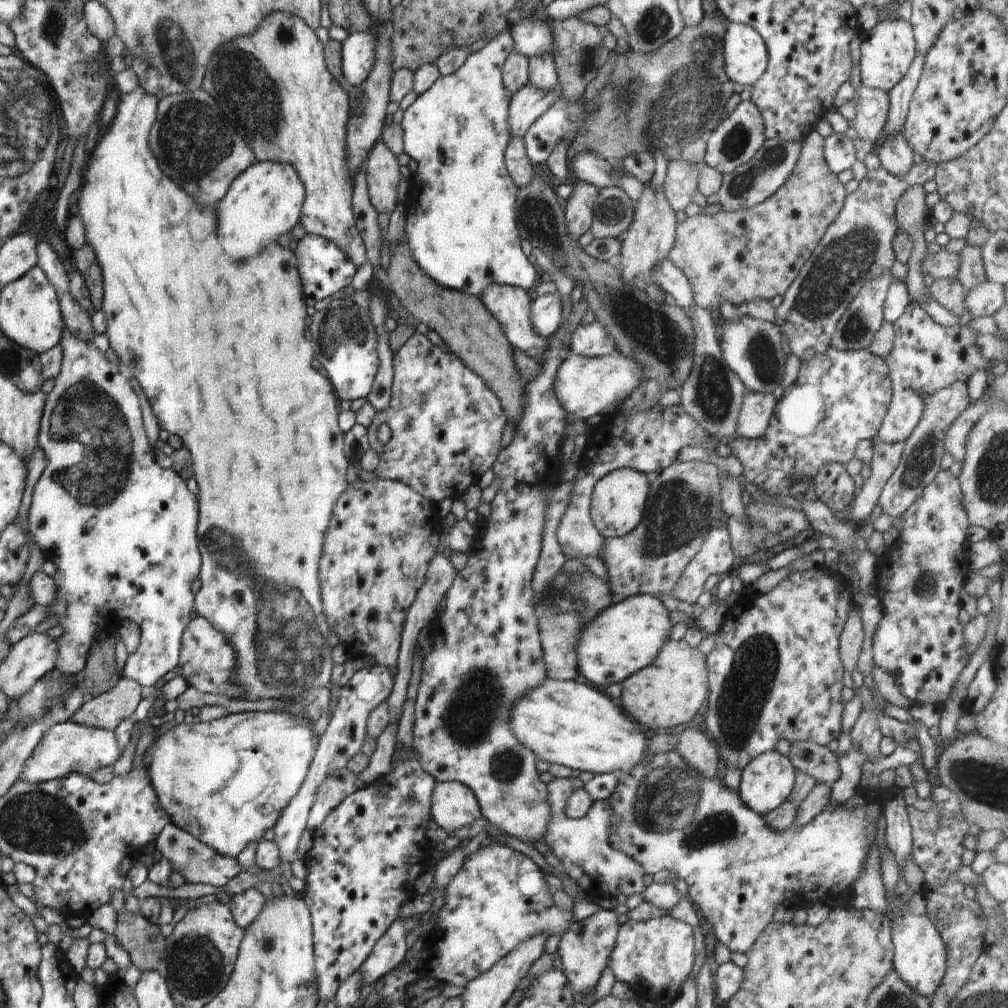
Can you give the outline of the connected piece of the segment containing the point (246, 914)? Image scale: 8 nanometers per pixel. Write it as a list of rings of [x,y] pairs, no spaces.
[[[256,887],[242,893],[234,893],[229,902],[229,907],[235,924],[245,929],[256,920],[265,902],[265,896]]]

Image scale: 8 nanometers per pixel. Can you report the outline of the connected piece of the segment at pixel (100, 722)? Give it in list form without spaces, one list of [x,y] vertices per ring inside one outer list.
[[[120,676],[108,692],[87,697],[71,720],[81,725],[114,731],[122,720],[132,718],[141,700],[141,692],[141,685]]]

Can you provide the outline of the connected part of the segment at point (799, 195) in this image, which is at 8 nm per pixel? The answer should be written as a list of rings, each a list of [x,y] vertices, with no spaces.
[[[816,129],[805,136],[801,153],[790,176],[764,202],[737,211],[720,210],[711,215],[698,213],[677,224],[676,240],[667,254],[667,259],[690,281],[696,305],[711,311],[718,309],[724,301],[735,305],[749,303],[754,299],[770,301],[778,294],[783,296],[788,290],[826,229],[839,215],[847,195],[837,175],[827,167],[823,155],[824,139]]]

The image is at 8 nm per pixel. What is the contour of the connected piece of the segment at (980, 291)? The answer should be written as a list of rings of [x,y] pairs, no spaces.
[[[988,280],[974,285],[963,300],[965,311],[972,318],[992,316],[1002,305],[1005,304],[1004,287],[1001,284]]]

